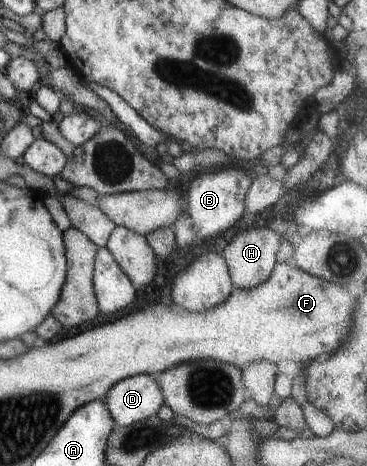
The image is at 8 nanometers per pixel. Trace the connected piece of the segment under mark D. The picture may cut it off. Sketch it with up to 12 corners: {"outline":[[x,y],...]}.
{"outline":[[158,374],[110,386],[102,400],[125,427],[158,412]]}

